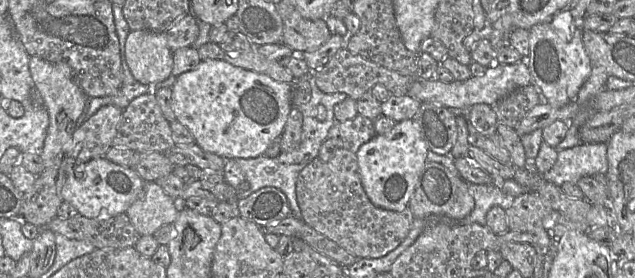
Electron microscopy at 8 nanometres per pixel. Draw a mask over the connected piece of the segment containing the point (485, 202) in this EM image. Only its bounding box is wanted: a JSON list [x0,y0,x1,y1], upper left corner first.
[449,183,515,225]

